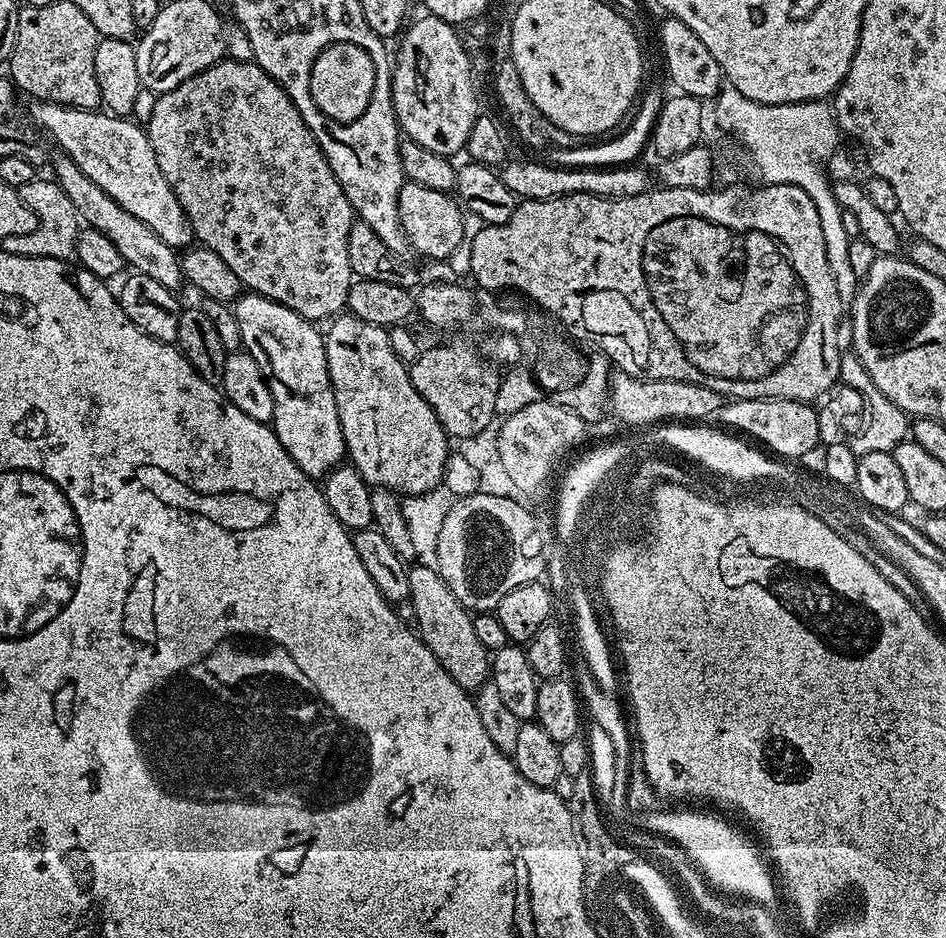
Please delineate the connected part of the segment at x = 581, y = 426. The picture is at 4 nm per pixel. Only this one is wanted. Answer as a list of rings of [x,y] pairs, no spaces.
[[[543,398],[503,417],[504,425],[496,436],[496,456],[504,467],[504,476],[516,487],[515,495],[528,500],[540,500],[548,492],[548,479],[556,463],[571,448],[576,448],[590,432],[590,425],[574,410],[558,406],[554,401]]]

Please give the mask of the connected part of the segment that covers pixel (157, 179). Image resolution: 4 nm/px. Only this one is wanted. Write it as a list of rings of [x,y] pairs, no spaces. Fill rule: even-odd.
[[[36,102],[31,106],[35,127],[45,128],[56,139],[59,151],[69,156],[94,186],[102,186],[126,214],[142,218],[162,242],[174,249],[184,250],[193,243],[190,218],[186,218],[174,190],[170,190],[170,182],[162,178],[158,158],[154,158],[148,133],[141,125],[131,118],[114,116],[104,110],[63,108],[61,104],[47,102]]]

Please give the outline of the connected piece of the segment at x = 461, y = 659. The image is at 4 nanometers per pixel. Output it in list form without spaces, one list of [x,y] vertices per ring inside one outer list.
[[[416,562],[408,569],[410,578],[410,594],[408,599],[415,607],[418,614],[418,626],[416,632],[421,642],[438,658],[442,670],[458,682],[458,686],[469,690],[479,690],[481,686],[490,680],[490,653],[482,646],[482,641],[474,635],[473,613],[454,598],[454,593],[435,567],[428,568],[421,562]]]

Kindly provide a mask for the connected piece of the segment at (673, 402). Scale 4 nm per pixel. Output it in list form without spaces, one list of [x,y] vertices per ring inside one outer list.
[[[617,371],[610,380],[610,412],[624,424],[649,426],[665,422],[704,422],[709,419],[707,416],[715,417],[725,403],[725,397],[694,382],[640,380],[622,371]]]

